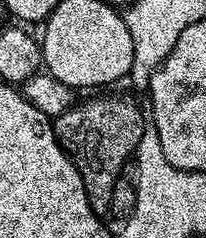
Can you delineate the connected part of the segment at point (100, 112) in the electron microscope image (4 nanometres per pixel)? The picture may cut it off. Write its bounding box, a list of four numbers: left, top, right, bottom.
[52,91,148,215]

